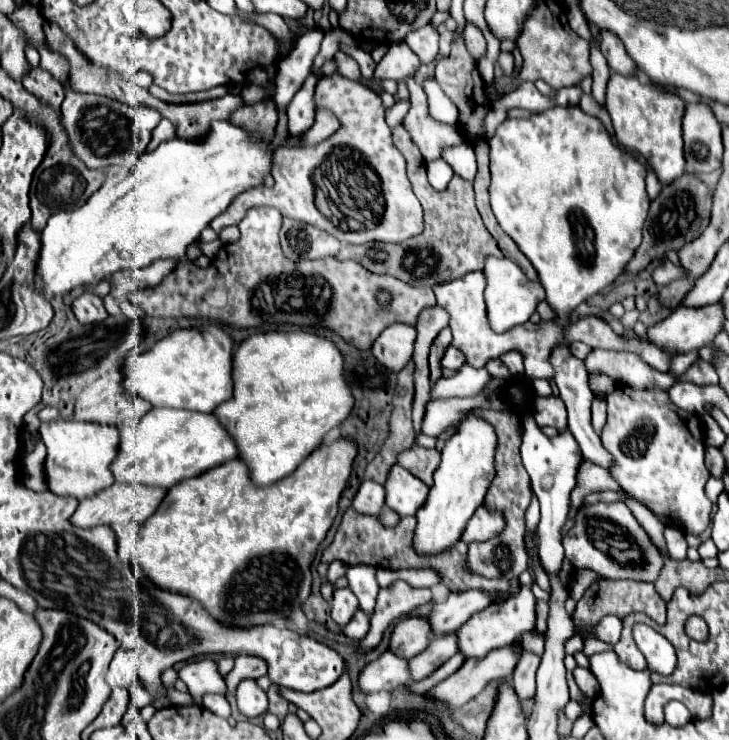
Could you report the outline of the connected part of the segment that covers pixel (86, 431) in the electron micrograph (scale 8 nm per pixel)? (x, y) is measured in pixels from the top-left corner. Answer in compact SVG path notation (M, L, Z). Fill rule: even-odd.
M58 418L52 422L42 422L40 436L48 446L46 474L48 474L50 492L60 496L86 498L114 484L114 474L110 466L116 458L118 444L120 444L118 426L102 426L92 422Z

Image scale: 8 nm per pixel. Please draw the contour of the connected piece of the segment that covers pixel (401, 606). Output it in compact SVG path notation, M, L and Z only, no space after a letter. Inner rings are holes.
M398 580L390 588L380 590L376 612L372 616L372 626L366 638L358 646L358 654L366 654L374 650L386 632L386 628L400 616L410 614L414 608L428 604L432 600L430 588L410 588L410 584Z

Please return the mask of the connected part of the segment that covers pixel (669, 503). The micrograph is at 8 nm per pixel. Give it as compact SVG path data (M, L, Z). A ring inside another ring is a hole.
M616 386L606 402L608 414L600 438L604 438L604 448L616 460L612 476L620 482L624 492L646 502L668 526L700 534L708 526L712 510L712 502L704 492L708 468L704 464L700 418L674 406L668 392L660 388Z

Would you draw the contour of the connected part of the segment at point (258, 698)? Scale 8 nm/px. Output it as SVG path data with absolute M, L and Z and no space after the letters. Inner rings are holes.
M242 680L236 692L236 702L238 702L238 710L246 716L246 718L256 718L262 716L268 708L268 698L266 694L256 686L254 680Z

